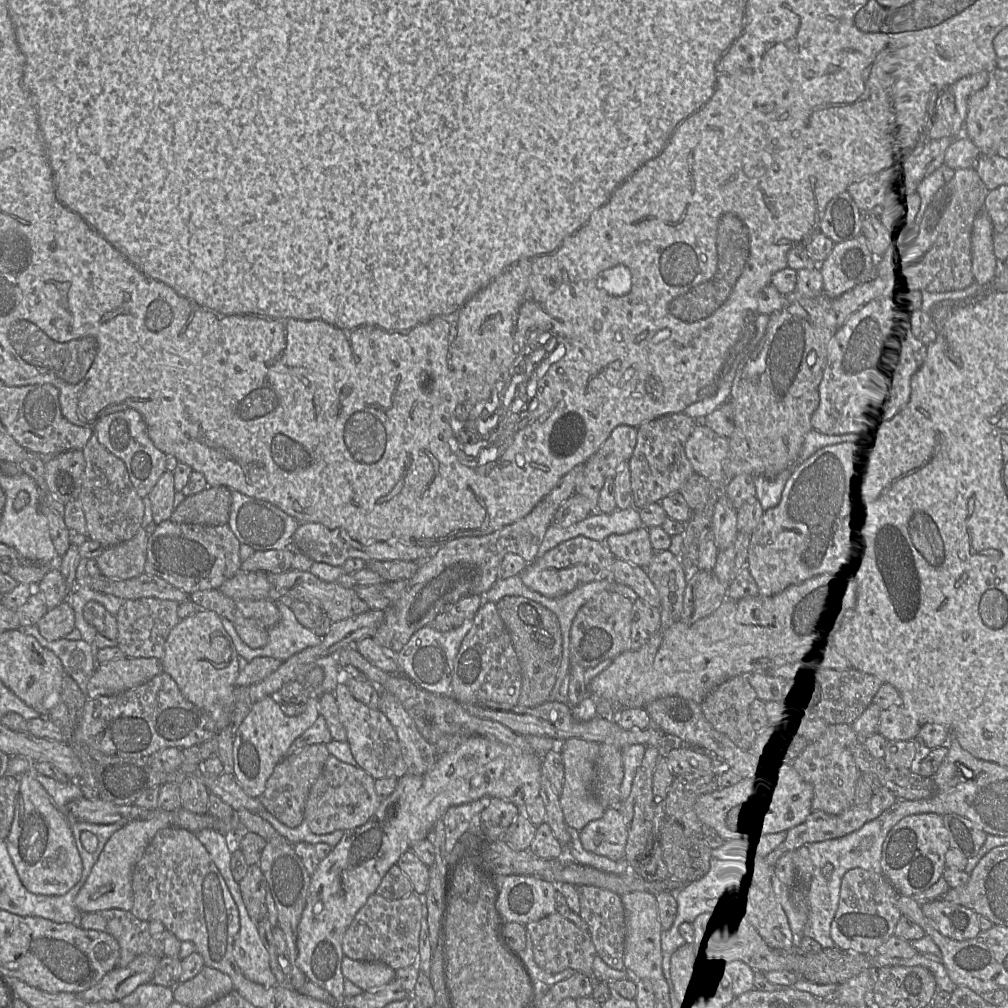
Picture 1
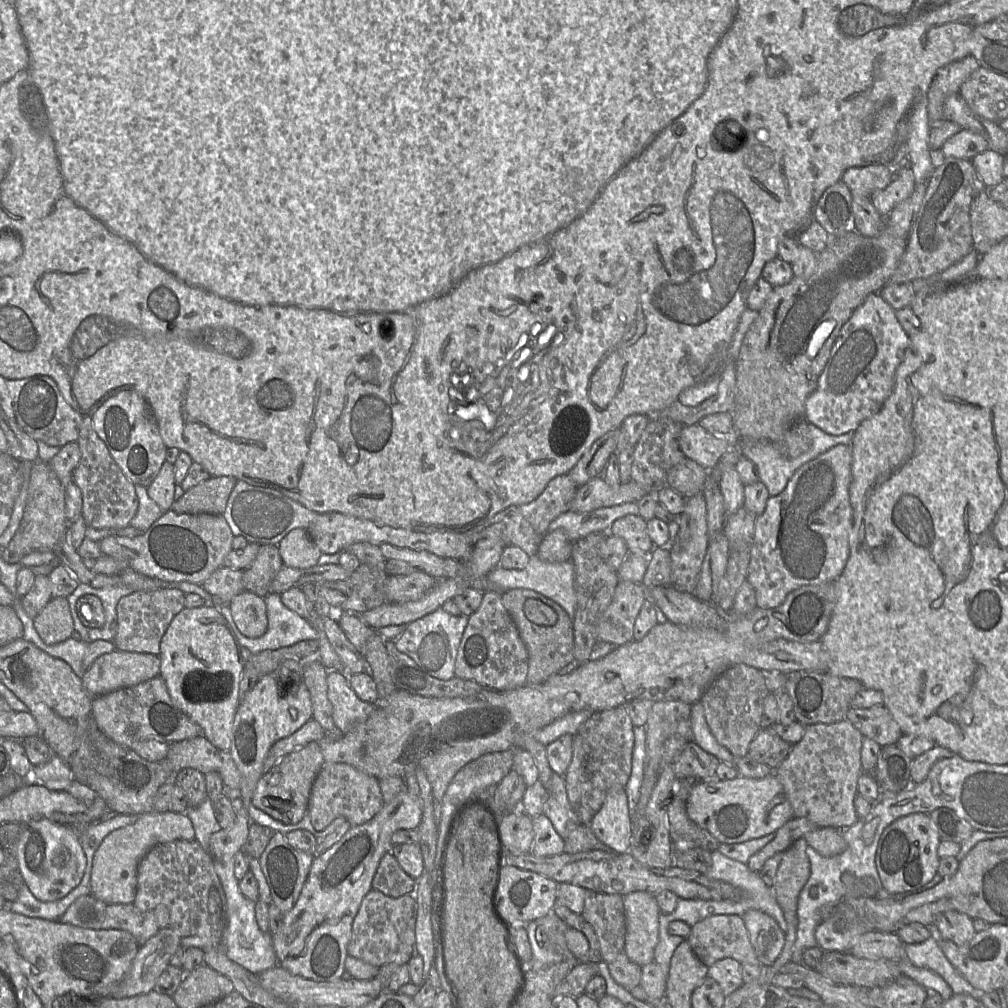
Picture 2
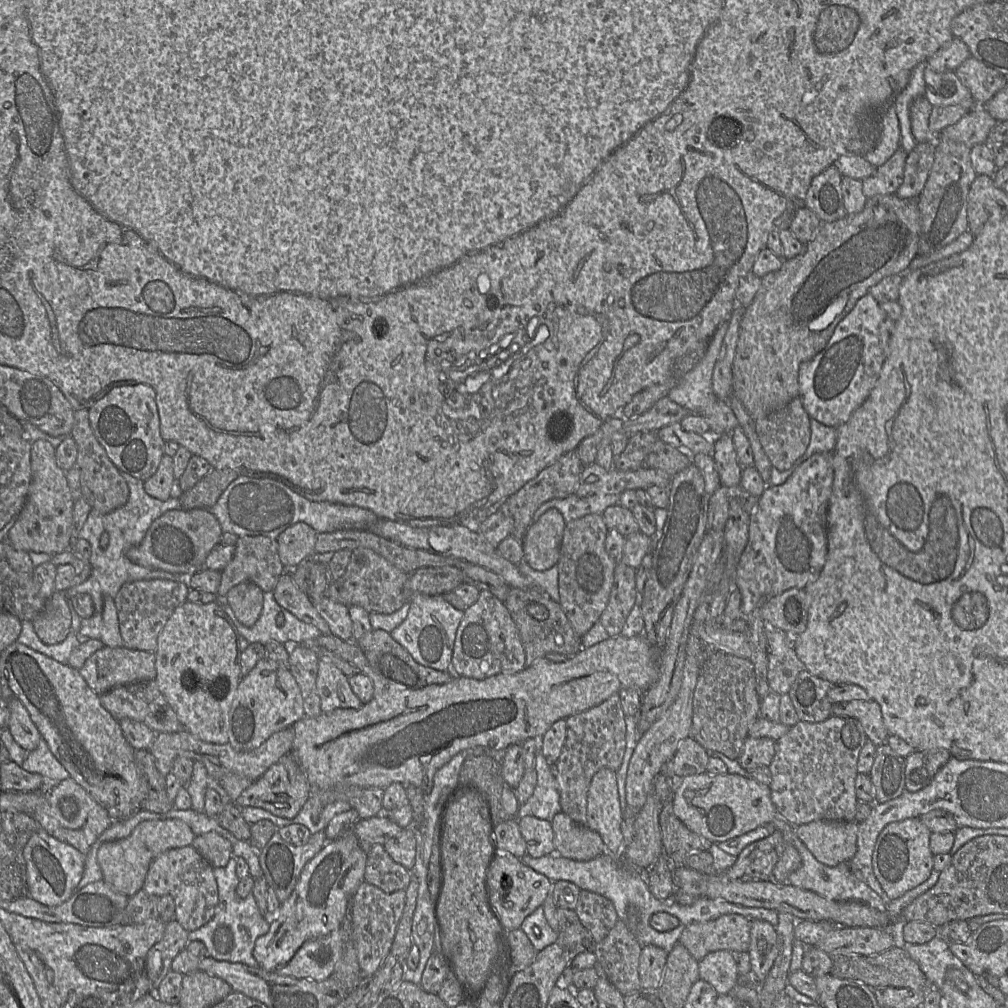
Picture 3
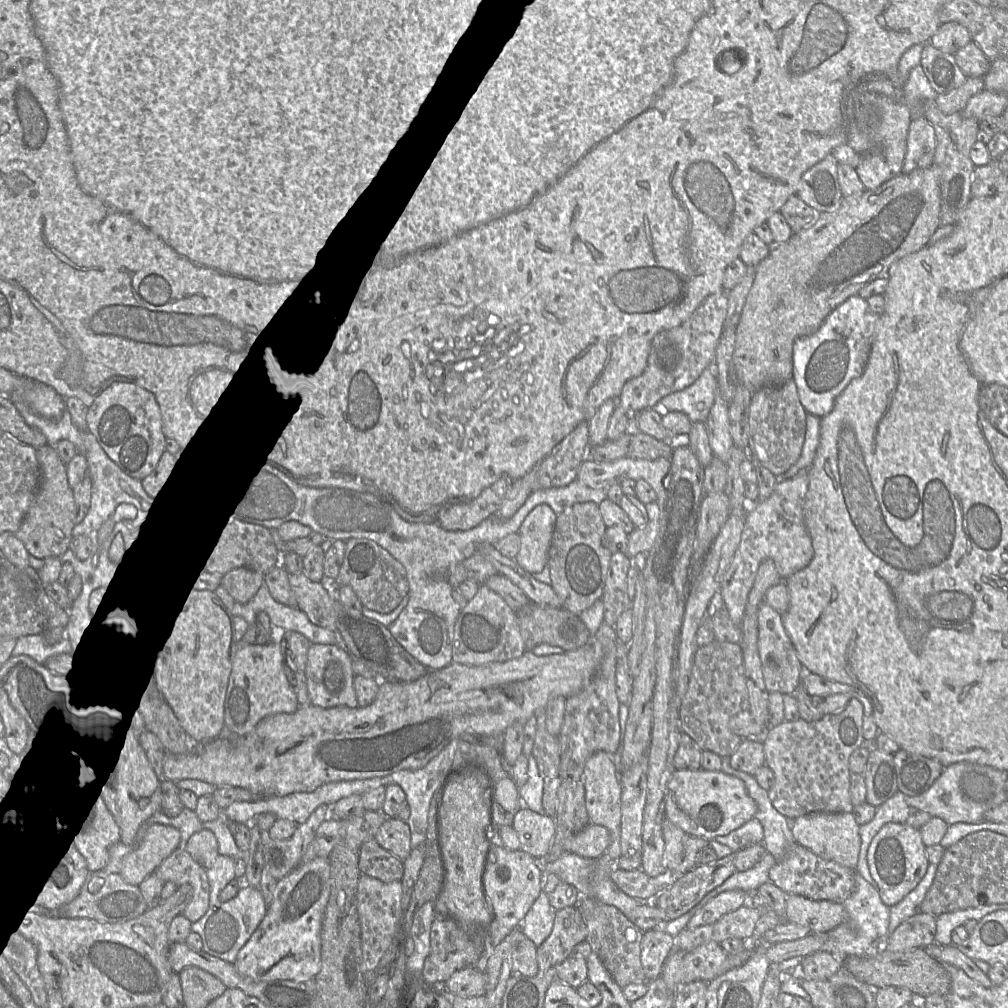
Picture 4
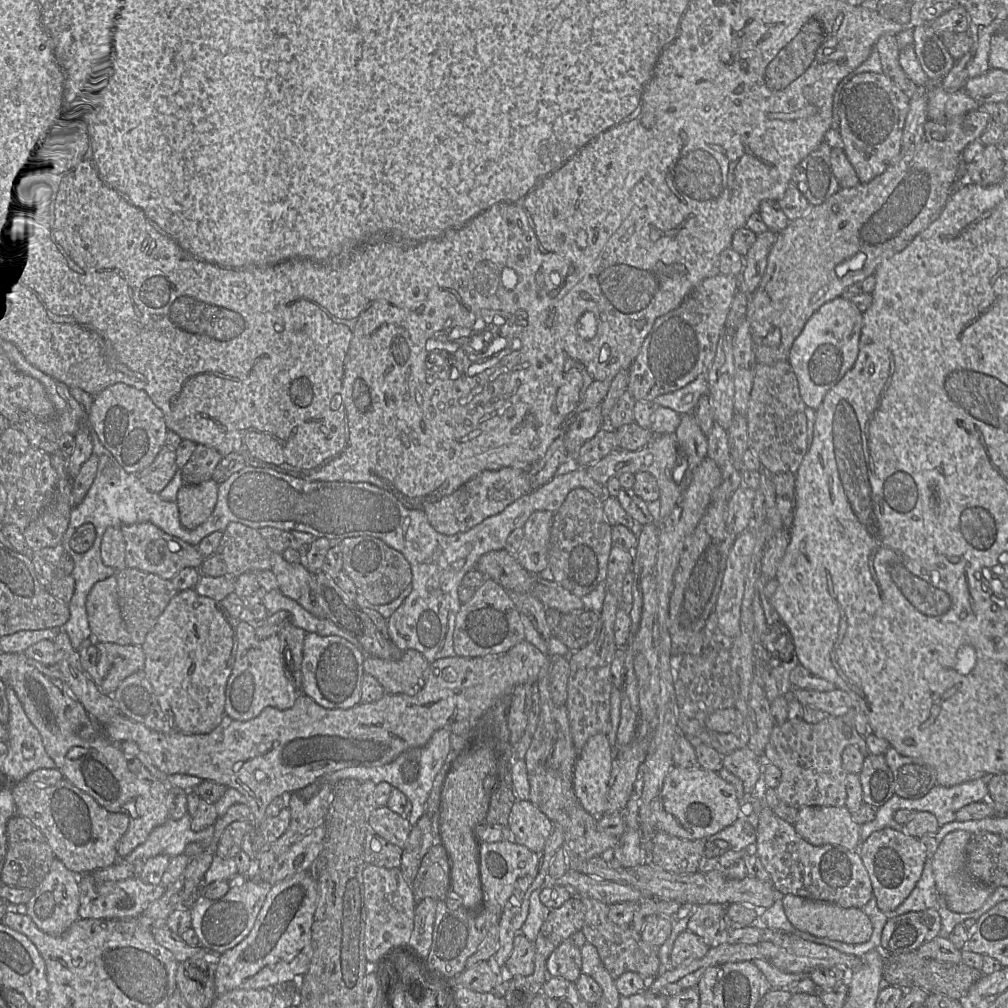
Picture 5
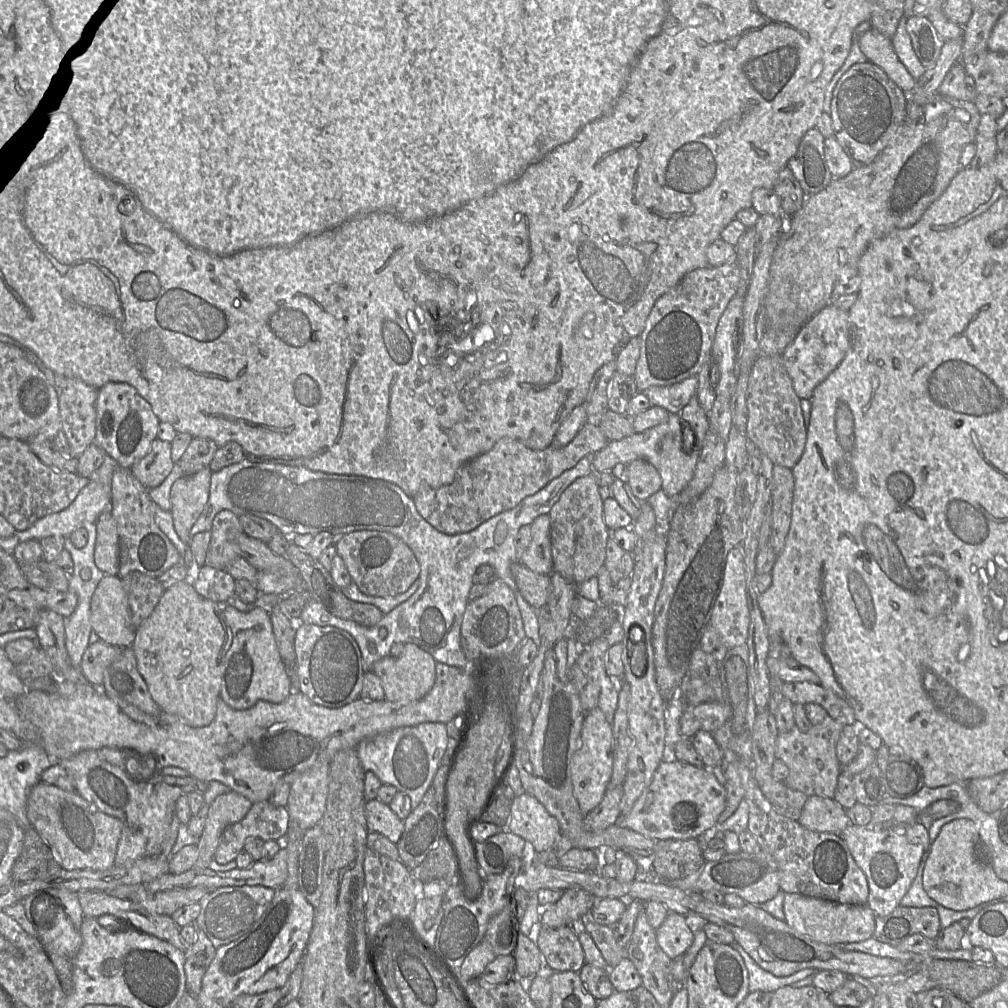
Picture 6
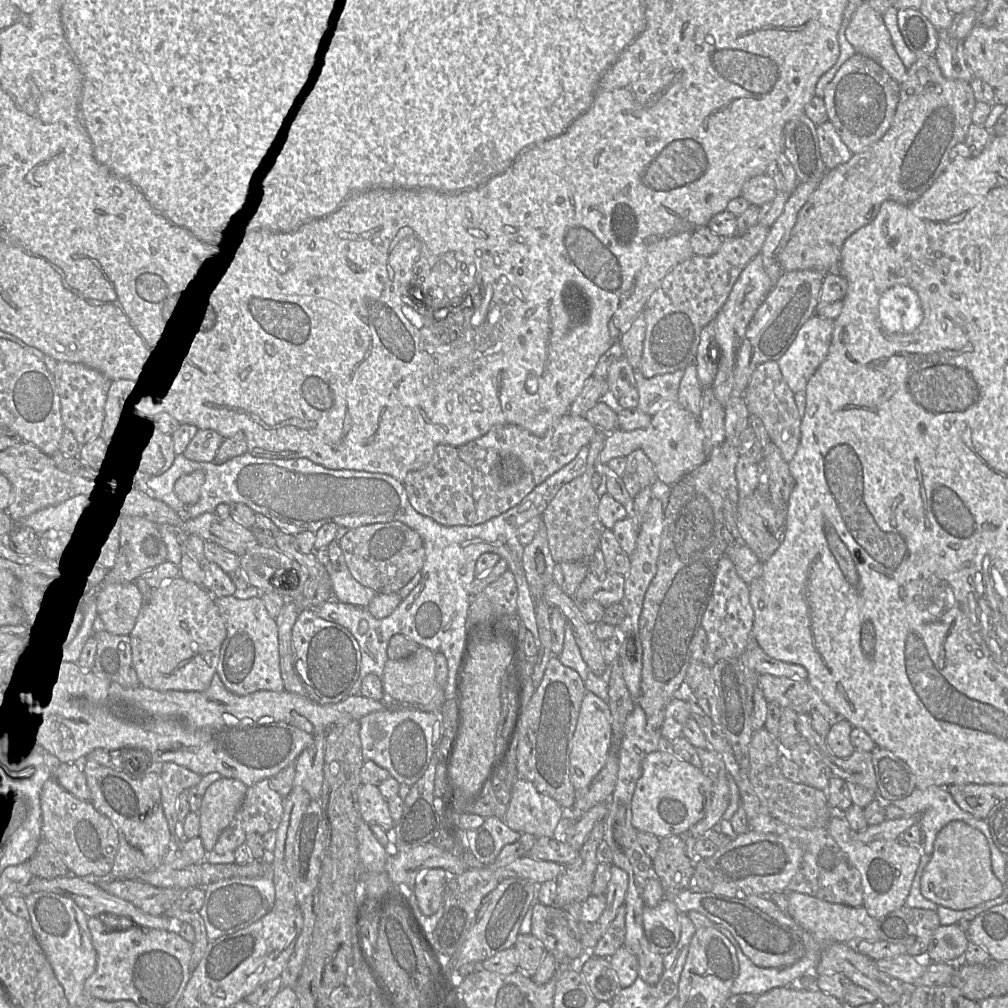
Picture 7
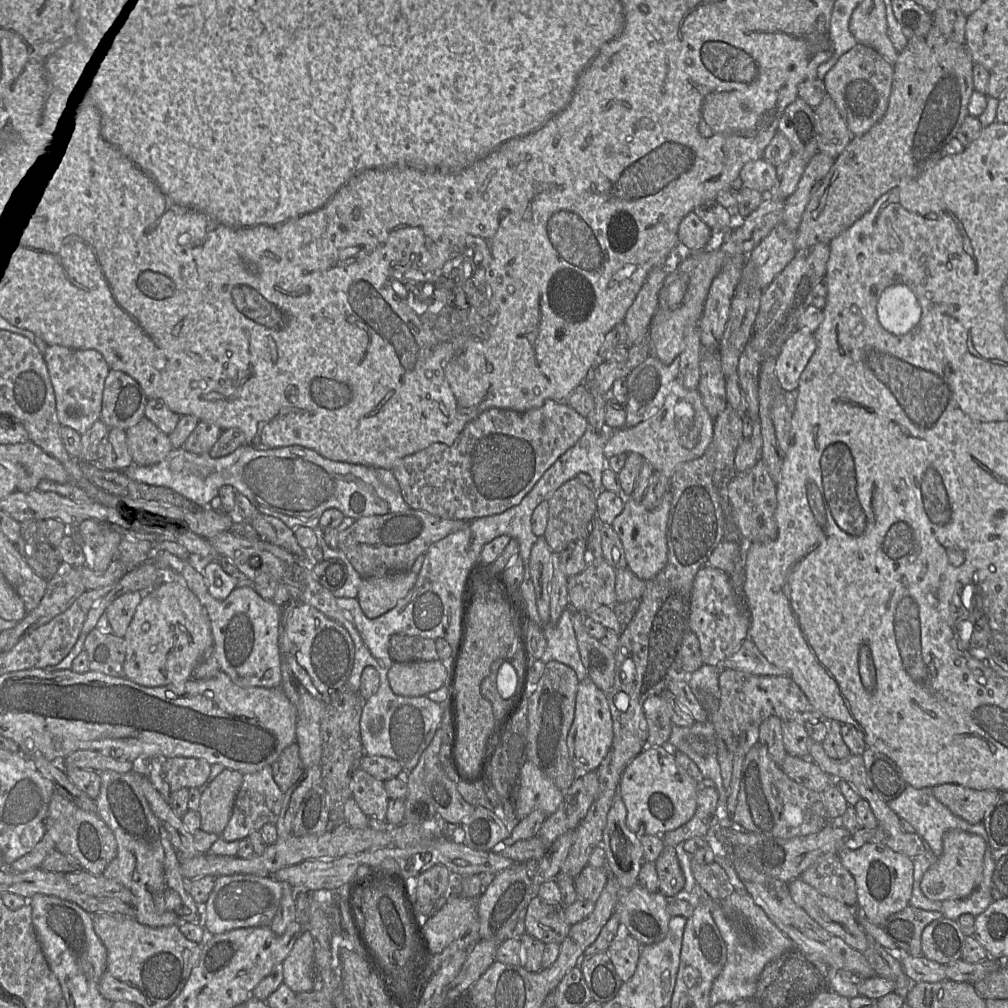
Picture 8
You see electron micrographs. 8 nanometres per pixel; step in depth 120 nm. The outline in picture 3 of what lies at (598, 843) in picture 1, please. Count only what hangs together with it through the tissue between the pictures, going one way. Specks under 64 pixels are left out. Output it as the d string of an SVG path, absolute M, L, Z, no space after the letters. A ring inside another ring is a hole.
M602 768L588 789L586 826L601 836L606 852L614 856L623 853L622 821L616 772Z

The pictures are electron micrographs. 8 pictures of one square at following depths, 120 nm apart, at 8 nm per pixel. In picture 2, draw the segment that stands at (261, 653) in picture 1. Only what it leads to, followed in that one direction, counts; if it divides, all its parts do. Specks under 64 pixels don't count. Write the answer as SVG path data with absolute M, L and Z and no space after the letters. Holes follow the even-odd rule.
M268 594L264 599L268 624L265 634L259 638L244 636L237 628L230 608L226 604L219 606L242 647L254 655L264 650L289 647L300 641L319 639L319 632L307 620L289 610L279 594Z

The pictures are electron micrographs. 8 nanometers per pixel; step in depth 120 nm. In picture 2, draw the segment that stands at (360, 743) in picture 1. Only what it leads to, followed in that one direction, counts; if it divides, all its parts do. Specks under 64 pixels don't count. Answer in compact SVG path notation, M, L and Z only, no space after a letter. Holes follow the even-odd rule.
M329 672L326 677L327 696L333 707L333 721L341 734L364 722L374 705L358 698L348 682L346 672Z

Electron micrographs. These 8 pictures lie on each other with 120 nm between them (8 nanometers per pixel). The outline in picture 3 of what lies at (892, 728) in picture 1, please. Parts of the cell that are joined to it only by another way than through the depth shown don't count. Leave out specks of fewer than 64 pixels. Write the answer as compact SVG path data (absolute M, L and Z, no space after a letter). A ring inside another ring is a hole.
M851 700L832 704L832 713L858 719L868 739L876 746L886 744L889 732L884 724L881 707L875 700Z

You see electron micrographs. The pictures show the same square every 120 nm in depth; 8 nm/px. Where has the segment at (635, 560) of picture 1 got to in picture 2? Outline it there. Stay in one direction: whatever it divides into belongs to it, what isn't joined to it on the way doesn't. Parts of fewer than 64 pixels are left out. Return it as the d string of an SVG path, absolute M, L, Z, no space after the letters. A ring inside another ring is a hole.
M629 514L615 520L608 532L622 538L629 553L649 554L655 548L647 534L646 521L639 515Z

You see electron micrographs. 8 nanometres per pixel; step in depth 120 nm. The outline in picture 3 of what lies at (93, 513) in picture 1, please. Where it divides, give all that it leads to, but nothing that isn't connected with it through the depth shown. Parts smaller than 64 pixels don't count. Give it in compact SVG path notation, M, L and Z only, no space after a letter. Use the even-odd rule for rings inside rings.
M75 410L74 424L70 433L77 446L76 467L80 470L81 493L92 509L100 513L109 513L127 503L129 487L118 468L107 456L103 446L96 439L90 425L88 410Z

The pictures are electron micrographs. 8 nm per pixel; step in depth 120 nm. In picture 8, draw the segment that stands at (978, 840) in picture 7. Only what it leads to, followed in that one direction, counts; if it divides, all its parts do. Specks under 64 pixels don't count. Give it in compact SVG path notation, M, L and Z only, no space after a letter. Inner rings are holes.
M959 829L948 830L943 835L943 851L921 880L923 894L932 901L965 898L982 879L986 844L979 835Z

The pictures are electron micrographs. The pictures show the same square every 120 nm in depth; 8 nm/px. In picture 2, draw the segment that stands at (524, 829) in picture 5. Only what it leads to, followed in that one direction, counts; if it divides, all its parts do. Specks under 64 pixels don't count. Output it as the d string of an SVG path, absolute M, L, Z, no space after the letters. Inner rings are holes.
M543 814L532 818L533 840L529 853L536 857L554 856L564 852L564 840Z

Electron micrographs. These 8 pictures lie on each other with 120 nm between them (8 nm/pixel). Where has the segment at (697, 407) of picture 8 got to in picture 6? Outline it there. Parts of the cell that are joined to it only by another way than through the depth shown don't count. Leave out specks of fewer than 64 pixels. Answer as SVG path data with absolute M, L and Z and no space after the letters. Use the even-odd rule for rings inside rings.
M670 413L668 420L663 424L618 441L609 441L602 450L594 454L592 466L593 470L602 473L612 471L618 463L628 465L637 459L646 460L659 472L662 490L669 497L675 498L692 479L701 451L693 446L693 450L689 452L689 442L684 444L685 447L682 446L682 420L679 414Z

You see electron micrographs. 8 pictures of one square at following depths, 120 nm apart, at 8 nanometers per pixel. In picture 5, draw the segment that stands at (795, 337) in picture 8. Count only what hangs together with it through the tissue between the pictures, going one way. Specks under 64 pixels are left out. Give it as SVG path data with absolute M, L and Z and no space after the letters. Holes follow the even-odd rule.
M843 296L823 304L807 320L788 357L806 406L817 410L828 391L853 367L859 353L862 325L863 313Z

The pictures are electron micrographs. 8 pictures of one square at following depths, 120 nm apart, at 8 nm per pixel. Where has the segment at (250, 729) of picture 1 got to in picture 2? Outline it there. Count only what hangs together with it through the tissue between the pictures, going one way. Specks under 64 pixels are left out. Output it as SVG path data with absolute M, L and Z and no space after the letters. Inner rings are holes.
M274 674L261 676L254 688L240 700L233 721L230 753L241 775L239 793L246 808L264 774L264 761L272 745L293 734L310 719L312 702L305 684L299 684L294 693L286 693Z

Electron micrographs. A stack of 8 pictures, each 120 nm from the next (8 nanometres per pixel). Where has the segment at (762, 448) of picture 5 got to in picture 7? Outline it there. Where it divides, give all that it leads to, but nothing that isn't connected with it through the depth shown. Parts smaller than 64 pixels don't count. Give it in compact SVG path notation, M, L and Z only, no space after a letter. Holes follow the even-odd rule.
M777 361L759 365L753 372L744 393L744 401L749 414L756 415L762 420L771 442L778 448L786 463L793 459L801 440L802 418L794 395L795 393L784 380Z

